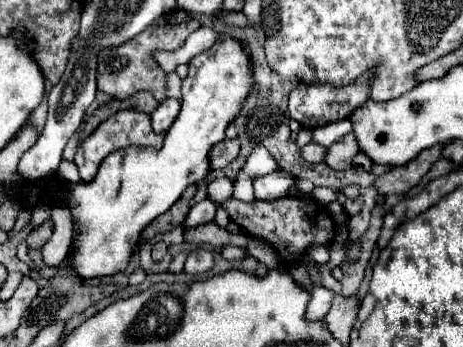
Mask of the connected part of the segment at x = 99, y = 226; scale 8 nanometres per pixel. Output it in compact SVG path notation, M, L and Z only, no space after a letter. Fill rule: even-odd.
M227 35L218 37L212 49L204 51L202 55L192 57L188 65L190 65L190 67L188 67L188 75L186 75L186 79L182 81L182 109L180 109L176 121L172 123L172 127L168 129L168 133L164 135L164 147L162 147L162 149L156 151L154 147L140 147L140 149L138 149L138 147L126 147L126 149L112 151L110 155L104 157L102 167L98 169L98 173L96 173L96 177L94 177L92 181L88 181L88 183L62 183L62 185L64 185L62 201L72 209L72 219L74 219L74 221L72 221L72 225L74 225L74 231L72 231L72 245L74 245L74 251L70 251L68 257L70 257L70 267L76 271L78 277L82 277L82 279L94 279L94 277L108 277L108 275L116 275L116 273L126 271L126 267L128 267L128 263L130 263L130 257L134 255L134 249L136 249L138 243L140 243L140 233L142 233L142 229L144 229L146 225L150 225L158 215L166 213L166 211L180 199L180 195L186 191L188 185L196 185L198 181L202 181L204 177L210 175L210 171L212 171L212 169L210 169L210 149L212 149L216 143L220 143L220 141L226 139L226 133L224 133L224 131L226 131L228 125L240 115L240 109L244 107L244 101L248 99L248 95L250 95L250 91L252 91L252 87L254 87L254 65L252 65L250 55L244 53L240 41Z

